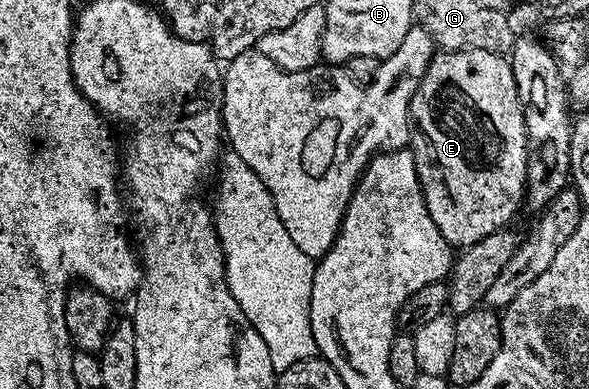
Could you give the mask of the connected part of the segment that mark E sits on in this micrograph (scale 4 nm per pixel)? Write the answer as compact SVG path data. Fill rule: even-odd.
M447 50L435 53L433 60L428 64L426 75L422 78L420 88L410 101L410 121L416 131L412 138L412 149L418 179L422 182L422 194L426 198L428 212L432 216L432 220L436 220L436 228L440 228L444 240L448 240L451 247L465 248L476 244L476 240L484 240L484 236L503 229L509 223L506 221L517 212L518 206L520 210L526 197L526 180L530 172L528 160L531 151L526 140L526 121L518 99L516 80L512 76L509 61L503 55L483 50Z

